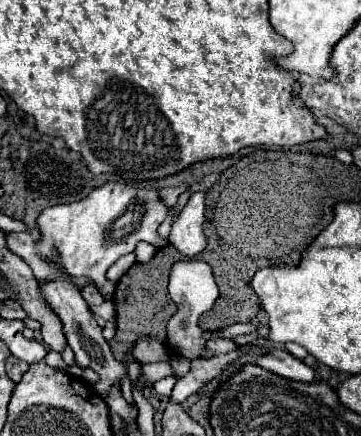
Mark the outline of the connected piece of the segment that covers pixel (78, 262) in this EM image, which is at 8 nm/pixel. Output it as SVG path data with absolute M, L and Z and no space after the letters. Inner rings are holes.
M106 182L98 190L90 192L90 196L86 196L84 200L42 210L36 222L36 252L42 260L62 266L62 270L70 276L92 276L92 280L102 288L102 292L110 300L116 284L106 282L106 270L120 256L130 254L140 240L158 248L156 230L166 216L168 208L160 202L158 190ZM52 248L56 250L60 260L52 260Z

